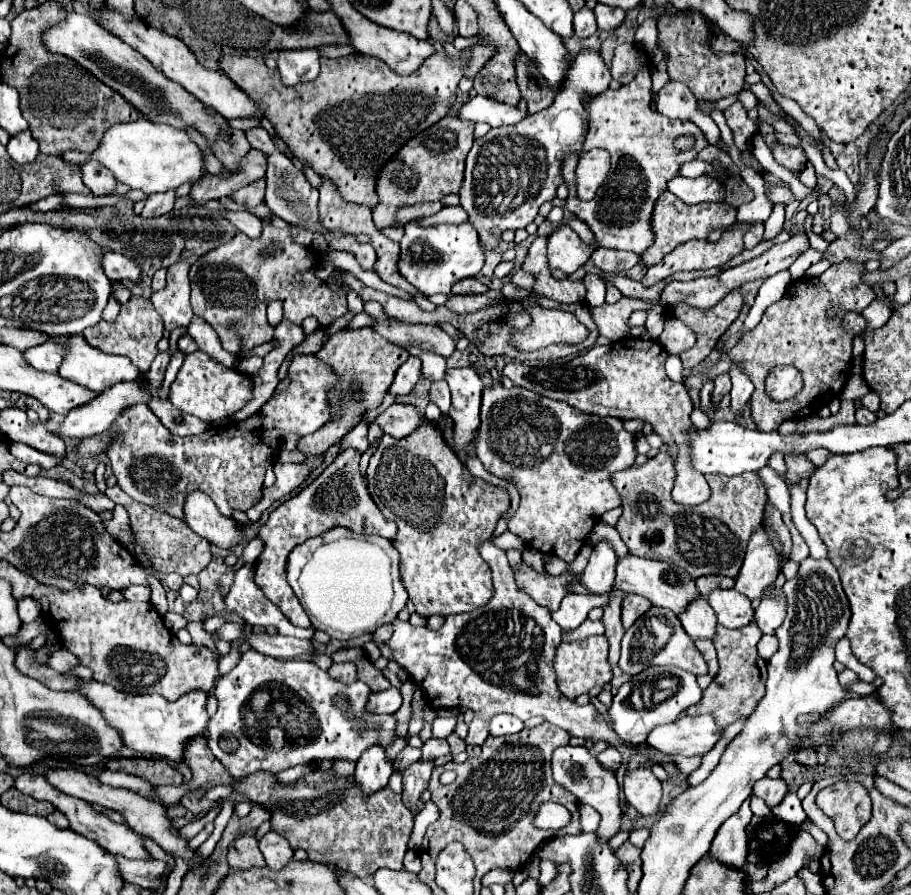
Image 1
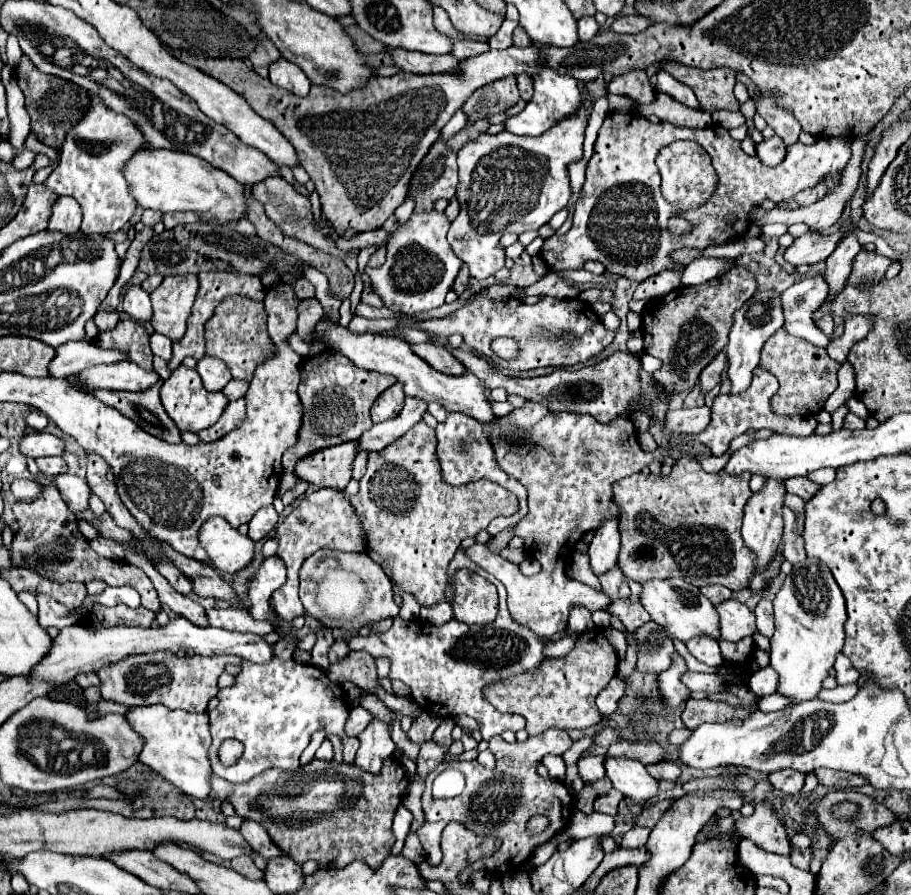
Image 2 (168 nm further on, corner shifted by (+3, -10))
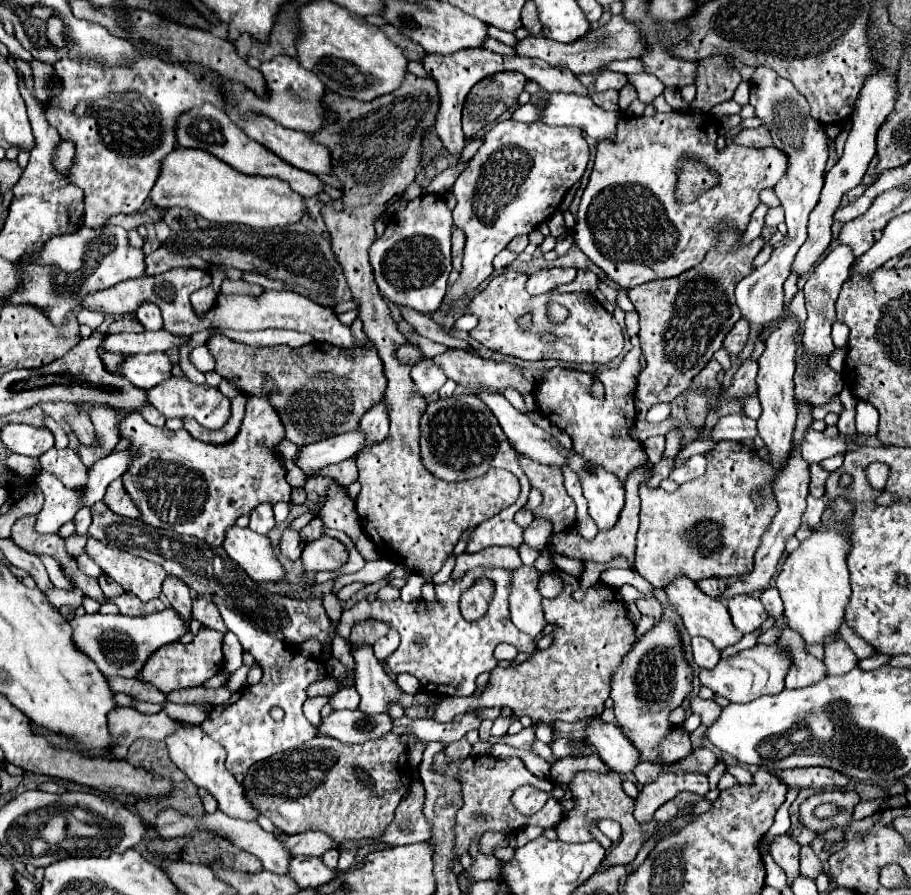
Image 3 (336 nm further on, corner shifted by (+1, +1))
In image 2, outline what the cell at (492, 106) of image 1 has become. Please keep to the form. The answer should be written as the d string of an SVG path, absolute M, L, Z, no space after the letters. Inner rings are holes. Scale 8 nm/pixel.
M539 67L533 81L535 81L533 99L527 103L527 107L519 115L507 117L503 121L505 131L511 131L515 135L537 137L537 135L545 133L549 127L553 127L553 123L569 117L579 107L579 101L581 101L579 87L577 87L577 81L571 75L561 75L561 73L553 71L553 67Z

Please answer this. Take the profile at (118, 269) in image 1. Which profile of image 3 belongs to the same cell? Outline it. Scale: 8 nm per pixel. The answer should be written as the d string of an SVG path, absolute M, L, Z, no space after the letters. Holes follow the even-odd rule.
M145 302L139 306L139 310L135 312L137 320L145 326L145 330L161 330L163 328L163 320L161 320L161 312L155 304Z

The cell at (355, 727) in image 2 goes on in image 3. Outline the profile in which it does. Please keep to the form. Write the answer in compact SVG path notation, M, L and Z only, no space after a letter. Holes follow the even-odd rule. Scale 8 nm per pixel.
M333 710L329 716L321 718L317 732L339 742L363 744L367 740L377 740L379 736L391 732L391 728L393 720L387 714L363 716L359 710Z

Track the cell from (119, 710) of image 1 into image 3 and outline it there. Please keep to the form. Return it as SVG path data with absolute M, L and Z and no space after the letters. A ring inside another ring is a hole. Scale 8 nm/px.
M201 726L181 728L175 734L171 734L165 742L167 742L167 748L169 748L171 760L191 778L191 782L197 788L205 788L207 792L211 792L215 796L215 800L219 802L219 810L223 814L227 814L231 818L239 818L239 820L255 820L259 816L259 810L253 808L253 804L247 800L243 784L239 784L235 780L235 776L231 772L227 772L225 750L219 746L219 742L211 740L201 730Z

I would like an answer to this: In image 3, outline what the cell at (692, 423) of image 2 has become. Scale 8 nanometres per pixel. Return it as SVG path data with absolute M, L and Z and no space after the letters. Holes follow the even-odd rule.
M667 418L667 420L659 422L659 424L651 424L651 422L639 420L639 422L633 424L629 436L631 436L633 440L641 440L641 444L643 444L647 438L659 436L659 434L667 434L671 428L673 428L673 420L671 420L671 418Z

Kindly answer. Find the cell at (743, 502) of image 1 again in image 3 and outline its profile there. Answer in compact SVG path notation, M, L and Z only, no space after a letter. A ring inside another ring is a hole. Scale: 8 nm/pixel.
M719 442L719 446L705 456L709 460L707 472L691 482L685 482L677 492L649 488L645 482L639 488L641 524L637 532L635 570L655 588L665 588L665 584L669 584L677 576L687 576L693 582L699 582L703 578L739 578L751 572L753 554L761 544L761 534L777 512L777 500L773 496L775 470L769 462L763 462L757 452L745 448L741 442ZM753 492L761 494L761 506L753 502Z

